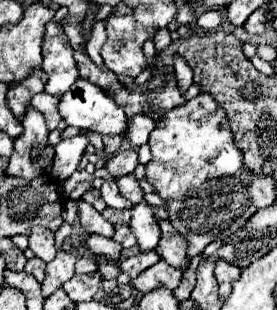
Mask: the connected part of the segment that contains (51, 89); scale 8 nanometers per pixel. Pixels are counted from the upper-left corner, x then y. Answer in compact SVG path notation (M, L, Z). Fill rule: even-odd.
M51 21L47 25L41 69L49 77L45 91L51 95L65 93L79 79L77 61L73 59L73 47L69 45L69 39L63 33L63 27L59 21Z

